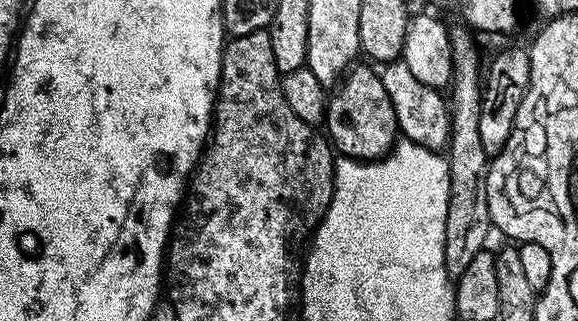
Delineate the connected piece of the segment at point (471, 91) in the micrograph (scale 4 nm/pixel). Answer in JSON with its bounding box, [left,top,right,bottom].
[443,26,491,278]

